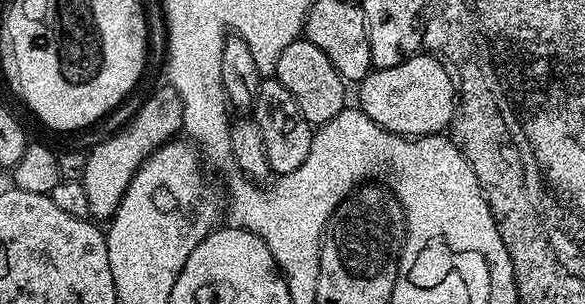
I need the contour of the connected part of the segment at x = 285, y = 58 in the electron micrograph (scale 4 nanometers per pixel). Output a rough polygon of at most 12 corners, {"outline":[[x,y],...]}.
{"outline":[[310,39],[286,42],[275,78],[311,125],[346,110],[346,80]]}

